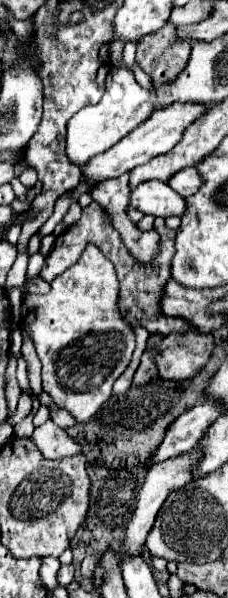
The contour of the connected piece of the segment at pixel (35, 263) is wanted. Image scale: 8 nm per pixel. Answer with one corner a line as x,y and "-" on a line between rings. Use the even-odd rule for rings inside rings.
40,252
34,254
34,256
30,258
30,262
28,262
28,274
26,274
26,280
36,278
36,276
40,274
40,270
42,270
42,264
44,264
44,256
42,256

